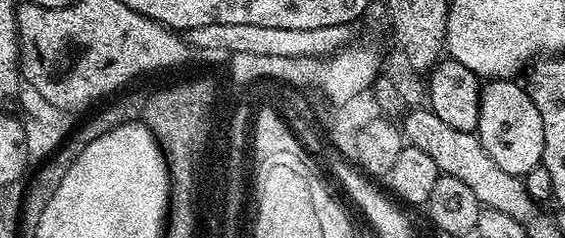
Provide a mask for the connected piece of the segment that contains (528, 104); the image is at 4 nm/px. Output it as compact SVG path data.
M492 79L481 88L480 114L475 134L480 144L512 177L523 178L525 173L535 169L544 159L544 128L542 115L534 107L534 99L523 84L516 79Z

